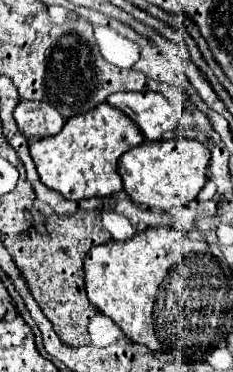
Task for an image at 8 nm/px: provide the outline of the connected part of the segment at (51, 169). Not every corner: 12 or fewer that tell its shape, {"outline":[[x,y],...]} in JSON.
{"outline":[[101,104],[31,142],[41,182],[67,200],[123,190],[139,128]]}

